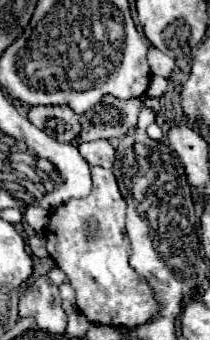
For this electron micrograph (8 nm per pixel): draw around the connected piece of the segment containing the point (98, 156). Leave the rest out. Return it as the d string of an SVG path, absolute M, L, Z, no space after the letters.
M96 140L92 144L80 144L80 154L86 158L90 166L102 166L102 168L112 168L116 152L108 140Z

